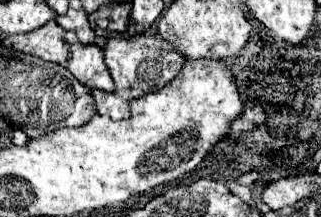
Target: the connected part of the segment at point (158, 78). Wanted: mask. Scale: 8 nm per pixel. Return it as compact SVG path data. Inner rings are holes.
M113 35L109 37L109 43L105 47L105 65L111 73L111 79L115 83L113 93L105 93L99 89L93 89L95 109L101 115L109 115L113 120L127 119L129 113L129 99L137 99L141 95L147 95L153 89L165 87L171 79L175 79L185 63L185 57L179 55L169 41L159 39L157 35L135 35L135 37L121 37Z

